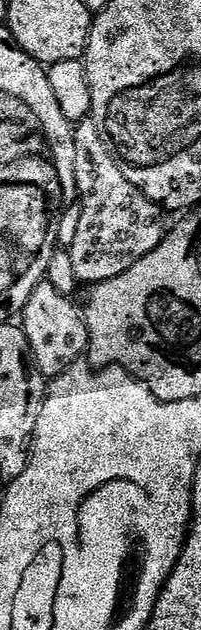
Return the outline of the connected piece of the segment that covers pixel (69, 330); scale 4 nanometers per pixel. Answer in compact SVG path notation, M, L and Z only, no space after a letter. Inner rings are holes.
M43 283L34 289L20 314L20 327L30 344L30 355L45 378L53 379L75 364L78 356L88 349L86 323L83 314L58 290L54 283Z

